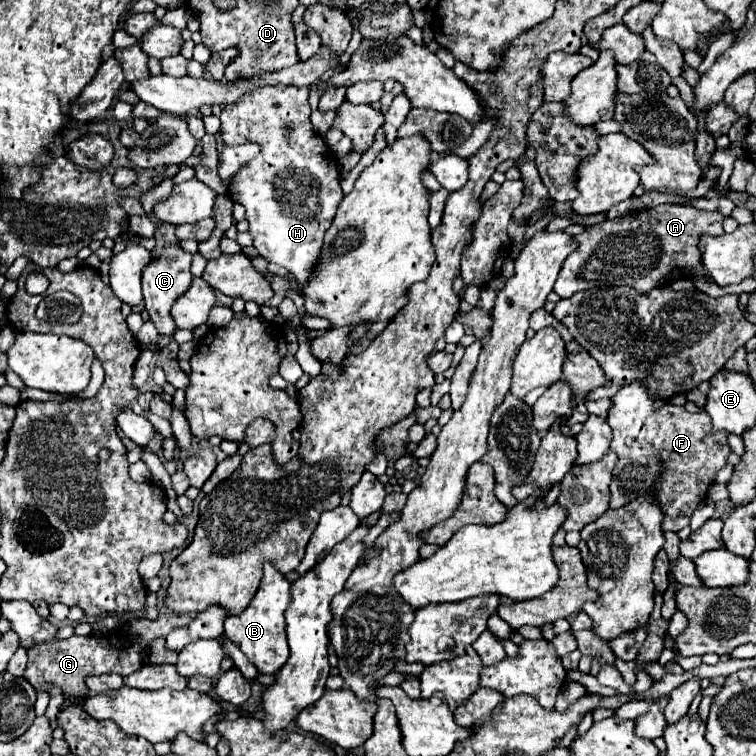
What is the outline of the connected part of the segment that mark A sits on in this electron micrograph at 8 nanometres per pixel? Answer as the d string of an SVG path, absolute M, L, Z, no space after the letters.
M662 204L662 206L650 208L650 210L628 212L628 214L624 214L624 216L614 218L614 220L604 220L604 222L600 222L600 224L588 226L582 234L578 234L578 236L576 236L576 240L580 242L580 246L578 246L578 248L576 248L576 250L566 258L566 262L564 262L564 266L562 266L560 274L558 274L556 284L554 284L554 292L556 292L560 298L568 298L568 296L572 296L572 294L576 294L576 292L580 292L580 290L592 290L592 288L604 288L604 286L632 286L636 292L646 294L646 292L650 292L650 290L654 290L654 288L658 288L658 286L668 286L668 284L672 284L672 282L676 282L676 280L682 280L682 278L708 278L708 280L712 280L712 276L706 276L708 272L706 272L706 268L704 268L704 264L702 264L702 252L700 252L700 248L698 248L698 242L700 242L700 236L704 236L704 234L722 236L722 234L724 234L722 220L724 220L724 216L722 216L722 214L718 214L718 212L698 210L698 208L694 208L694 206Z

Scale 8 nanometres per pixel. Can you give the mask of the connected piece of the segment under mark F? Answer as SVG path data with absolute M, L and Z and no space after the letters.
M632 382L612 396L606 420L612 428L610 448L618 454L618 464L610 484L610 508L620 508L632 498L646 494L652 488L656 480L654 472L662 462L666 474L658 484L656 498L666 512L664 532L680 532L684 526L690 526L692 512L714 484L714 476L728 464L732 450L728 444L728 432L724 432L724 436L722 432L714 434L706 412L690 414L672 402L664 402L662 408L654 408L656 402L658 398L650 394L644 382Z

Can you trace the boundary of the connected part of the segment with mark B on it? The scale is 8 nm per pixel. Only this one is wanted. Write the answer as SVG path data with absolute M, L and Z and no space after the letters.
M264 564L264 578L248 608L238 616L228 616L224 622L226 628L224 634L246 654L246 658L262 674L276 674L290 656L286 640L286 622L284 622L284 612L292 602L290 586L292 584L274 564Z

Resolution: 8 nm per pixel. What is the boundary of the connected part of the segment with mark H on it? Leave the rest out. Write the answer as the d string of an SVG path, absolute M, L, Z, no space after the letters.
M272 86L268 90L256 90L254 94L246 94L240 102L232 104L232 106L226 106L220 114L220 120L222 120L222 136L224 136L224 142L226 144L248 144L248 142L256 142L260 146L260 154L248 162L248 166L244 166L244 170L240 170L236 176L234 176L234 184L228 188L230 190L230 196L234 202L242 204L246 208L246 220L250 222L250 234L254 238L254 246L258 248L258 252L268 260L268 262L274 262L274 264L280 264L284 266L286 270L290 270L298 282L310 282L316 274L316 266L320 264L320 258L322 258L322 246L324 246L324 232L328 230L334 214L336 214L336 208L338 204L342 202L344 198L344 192L340 188L340 168L338 168L338 160L336 156L328 150L326 142L322 140L320 134L316 134L312 130L312 124L310 124L310 106L308 106L308 88L298 88L298 86Z

